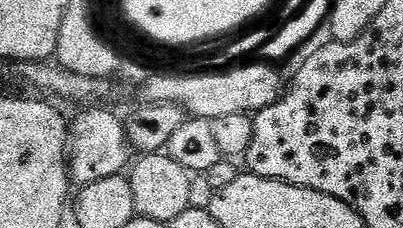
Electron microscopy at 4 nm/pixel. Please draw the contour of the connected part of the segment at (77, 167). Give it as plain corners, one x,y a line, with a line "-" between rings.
104,107
85,108
70,121
70,177
80,187
98,183
98,179
121,176
134,157
125,122
120,122
110,110
100,108

